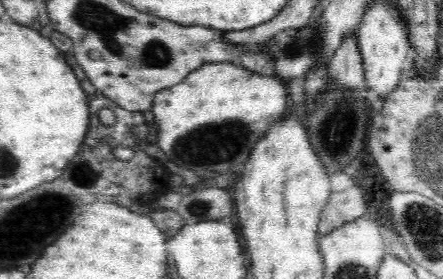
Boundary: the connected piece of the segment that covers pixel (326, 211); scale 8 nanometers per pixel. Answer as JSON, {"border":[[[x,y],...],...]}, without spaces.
{"border":[[[353,186],[342,192],[331,192],[327,205],[321,212],[318,235],[327,235],[335,229],[361,218],[367,211],[365,192],[359,186]]]}

